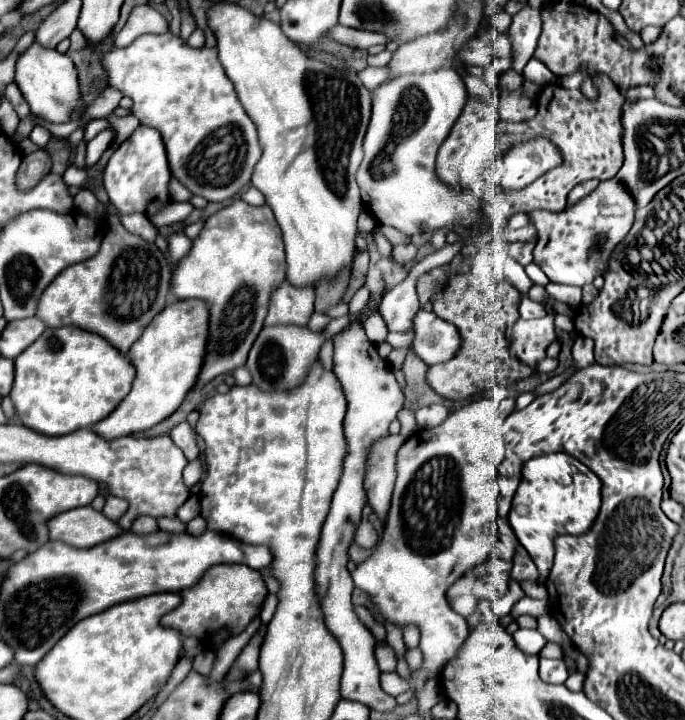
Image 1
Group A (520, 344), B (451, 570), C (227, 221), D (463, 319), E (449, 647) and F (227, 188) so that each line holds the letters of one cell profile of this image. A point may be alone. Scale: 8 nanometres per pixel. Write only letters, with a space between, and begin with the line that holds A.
A
B E
C
D
F

